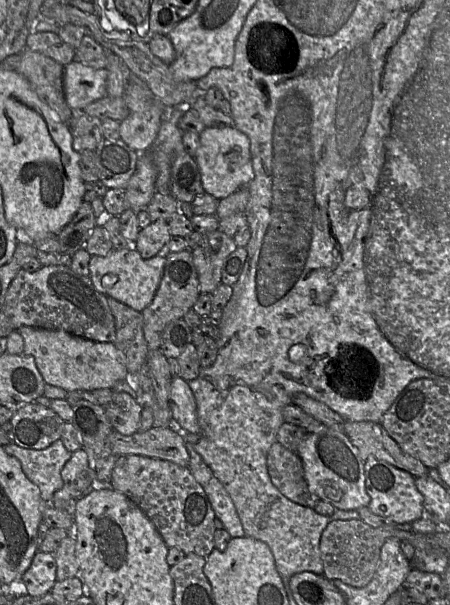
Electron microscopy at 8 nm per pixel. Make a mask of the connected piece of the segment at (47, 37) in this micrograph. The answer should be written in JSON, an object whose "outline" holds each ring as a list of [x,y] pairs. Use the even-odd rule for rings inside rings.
{"outline":[[[31,32],[26,48],[40,52],[66,66],[76,59],[76,49],[64,42],[55,32]]]}

